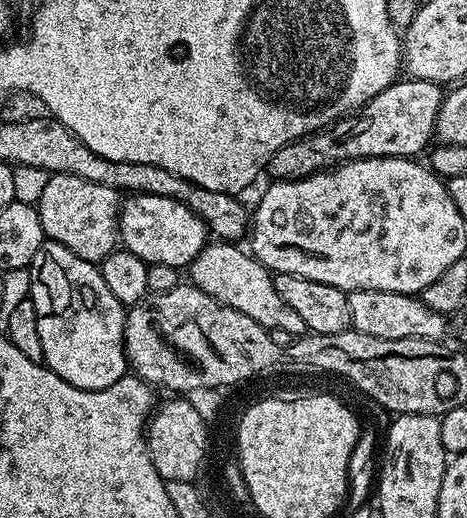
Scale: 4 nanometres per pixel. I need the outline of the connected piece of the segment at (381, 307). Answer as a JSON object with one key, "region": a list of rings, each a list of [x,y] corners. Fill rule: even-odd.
{"region":[[[362,290],[348,293],[350,302],[350,322],[352,328],[362,334],[370,334],[374,338],[418,338],[419,340],[443,341],[444,331],[449,331],[450,324],[445,313],[430,310],[423,298],[407,292],[391,292],[390,290]]]}

